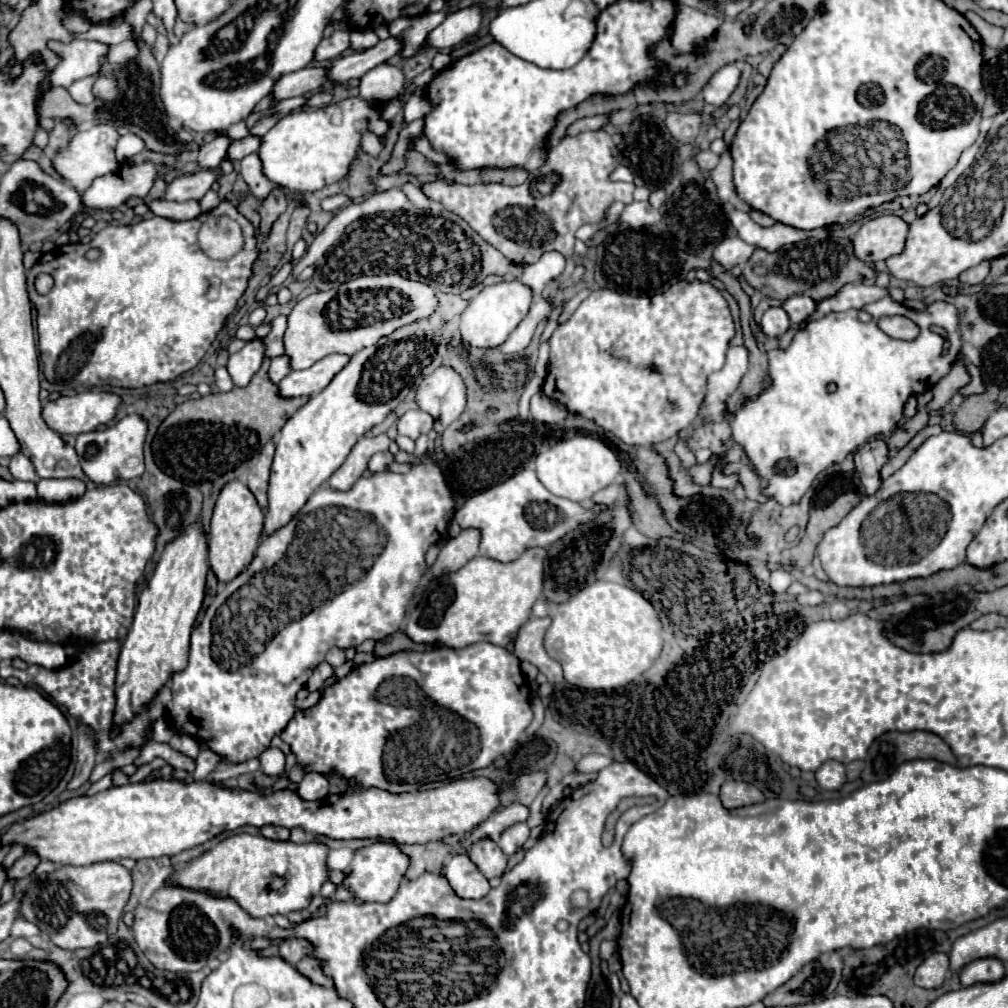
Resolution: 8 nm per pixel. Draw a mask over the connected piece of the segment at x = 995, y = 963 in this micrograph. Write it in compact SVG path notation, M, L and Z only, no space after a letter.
M984 957L984 959L974 959L968 965L964 965L958 973L958 979L962 987L970 987L974 983L992 983L1000 981L1004 977L1004 967L1002 961L996 957Z

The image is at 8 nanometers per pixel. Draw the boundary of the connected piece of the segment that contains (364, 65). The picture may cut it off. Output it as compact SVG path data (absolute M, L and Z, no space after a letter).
M388 37L386 41L380 41L372 49L356 51L356 53L350 53L350 55L344 55L344 57L330 61L326 65L326 75L332 83L346 83L348 79L354 79L354 77L360 79L372 67L398 55L400 49L402 49L402 43L394 37Z

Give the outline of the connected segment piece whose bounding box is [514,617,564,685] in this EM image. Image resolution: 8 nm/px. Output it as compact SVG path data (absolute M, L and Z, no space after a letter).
M532 617L526 625L518 631L518 637L514 641L514 655L520 661L528 661L540 669L540 673L546 675L546 679L556 685L562 683L562 667L558 661L554 661L546 649L544 649L544 633L548 631L552 623L552 617Z

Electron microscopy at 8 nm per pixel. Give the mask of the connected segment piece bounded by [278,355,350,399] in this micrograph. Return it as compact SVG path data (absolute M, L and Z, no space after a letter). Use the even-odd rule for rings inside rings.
M328 355L316 361L304 371L292 371L278 383L278 395L284 399L292 397L314 397L318 395L332 377L348 363L348 355Z

